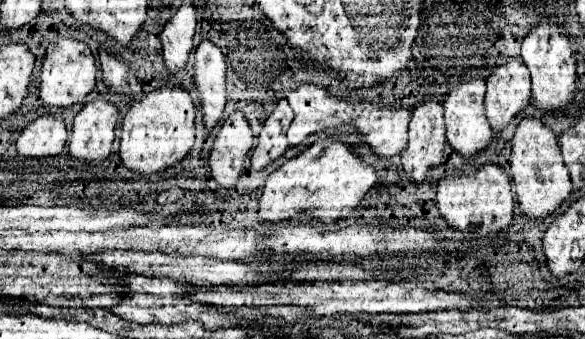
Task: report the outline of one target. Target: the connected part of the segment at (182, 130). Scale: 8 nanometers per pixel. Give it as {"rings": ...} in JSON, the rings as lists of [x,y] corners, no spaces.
{"rings":[[[160,88],[150,94],[142,94],[140,102],[132,102],[128,114],[122,120],[120,134],[120,160],[138,176],[160,174],[178,166],[194,146],[194,116],[196,108],[192,96],[182,88]]]}

